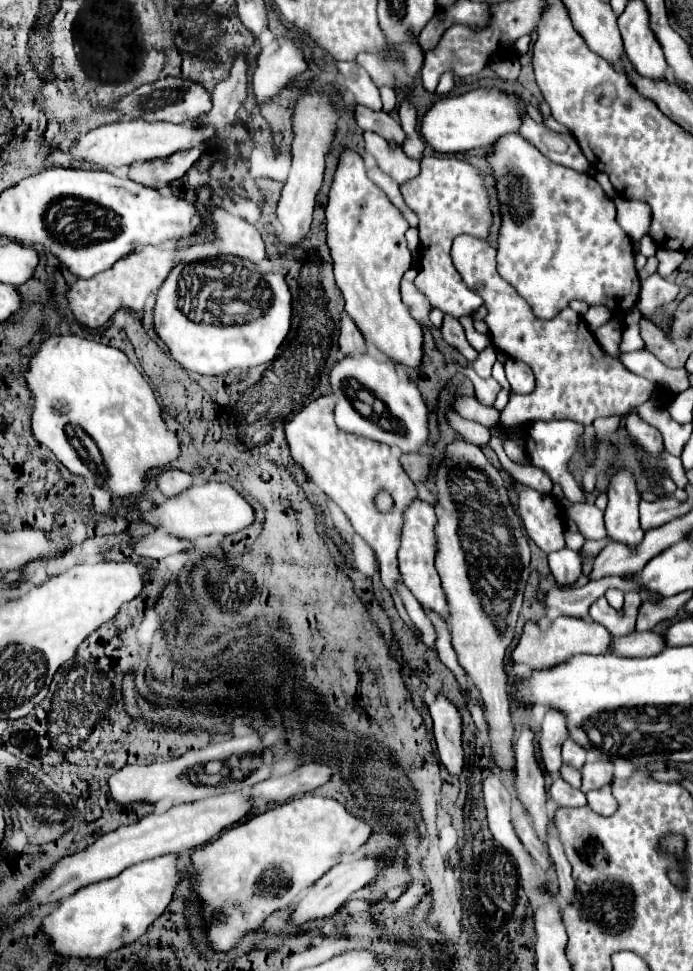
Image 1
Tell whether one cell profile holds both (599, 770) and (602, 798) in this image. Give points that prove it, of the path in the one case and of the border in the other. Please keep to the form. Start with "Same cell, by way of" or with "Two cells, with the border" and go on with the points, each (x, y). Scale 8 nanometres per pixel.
Two cells, with the border (585, 794), (596, 789), (600, 789), (600, 787), (604, 788), (605, 786), (610, 785)

